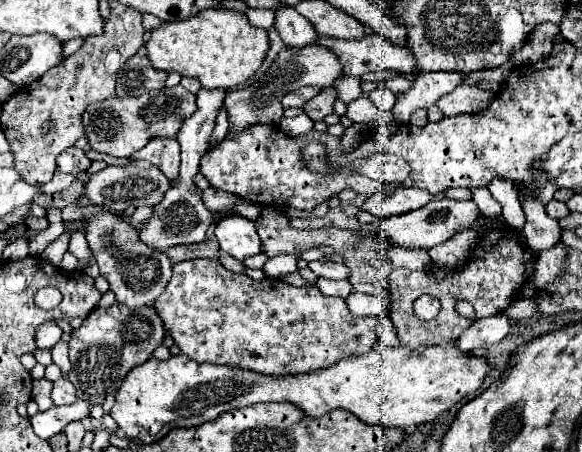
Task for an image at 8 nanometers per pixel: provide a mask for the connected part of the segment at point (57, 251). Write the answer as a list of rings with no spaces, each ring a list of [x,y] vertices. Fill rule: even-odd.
[[[65,232],[59,240],[55,240],[53,244],[49,244],[47,246],[47,250],[41,254],[41,258],[43,260],[47,260],[47,262],[51,262],[51,264],[55,264],[55,266],[59,266],[61,264],[61,258],[63,258],[63,254],[67,252],[67,246],[69,246],[69,232]]]

